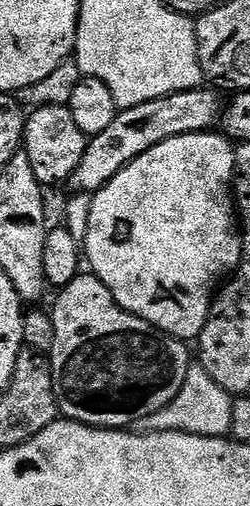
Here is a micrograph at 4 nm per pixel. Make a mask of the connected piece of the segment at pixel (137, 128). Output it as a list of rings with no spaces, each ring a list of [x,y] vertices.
[[[206,89],[172,92],[172,96],[164,96],[160,100],[148,100],[144,104],[136,104],[136,108],[119,110],[116,120],[112,120],[106,131],[87,141],[84,160],[80,160],[76,172],[72,172],[68,183],[69,189],[76,194],[93,196],[100,188],[107,186],[125,166],[132,164],[132,160],[156,148],[156,144],[172,140],[176,136],[209,131],[213,127],[210,125],[213,122],[215,125],[219,121],[224,98],[218,95],[221,93],[217,89]]]

